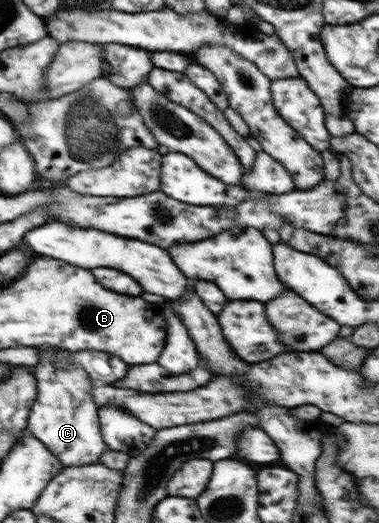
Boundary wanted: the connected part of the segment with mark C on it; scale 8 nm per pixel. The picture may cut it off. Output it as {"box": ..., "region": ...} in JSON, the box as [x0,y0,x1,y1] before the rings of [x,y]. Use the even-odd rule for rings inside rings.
{"box":[26,346,106,467],"region":[[[52,346],[37,349],[40,351],[36,365],[36,375],[40,375],[40,403],[36,403],[36,411],[31,411],[26,431],[46,446],[64,467],[100,463],[106,445],[100,435],[99,407],[88,373],[78,363],[72,363],[68,350]]]}

